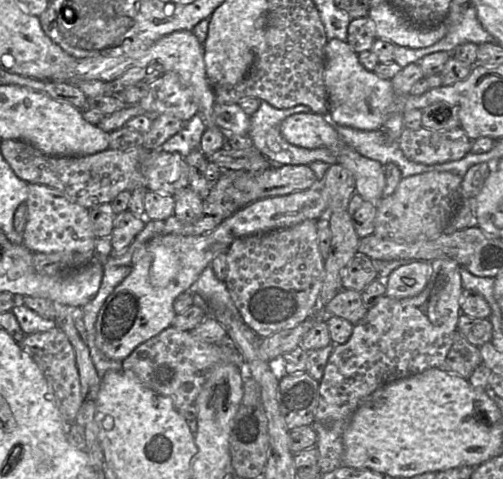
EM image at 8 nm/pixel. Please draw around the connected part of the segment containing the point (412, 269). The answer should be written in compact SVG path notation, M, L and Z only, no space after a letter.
M416 260L399 266L385 280L386 295L396 299L418 295L431 277L431 262Z

